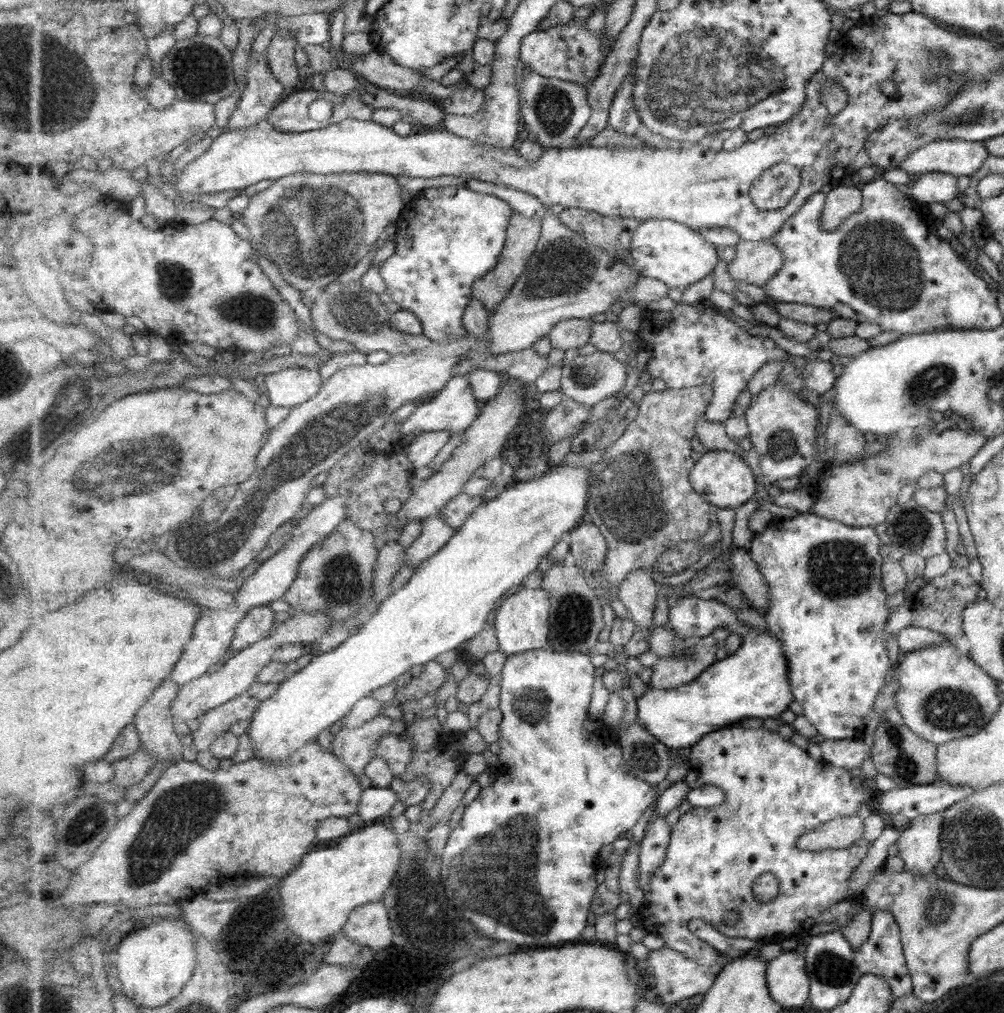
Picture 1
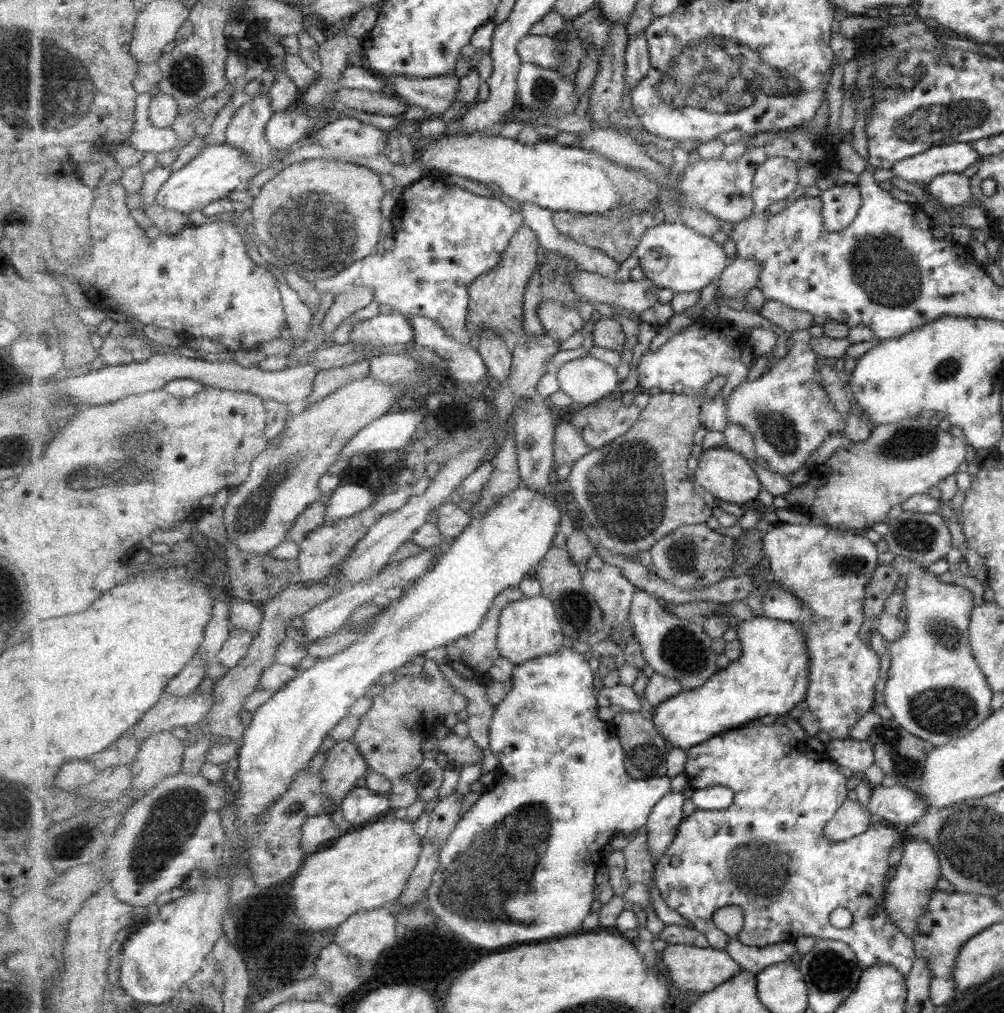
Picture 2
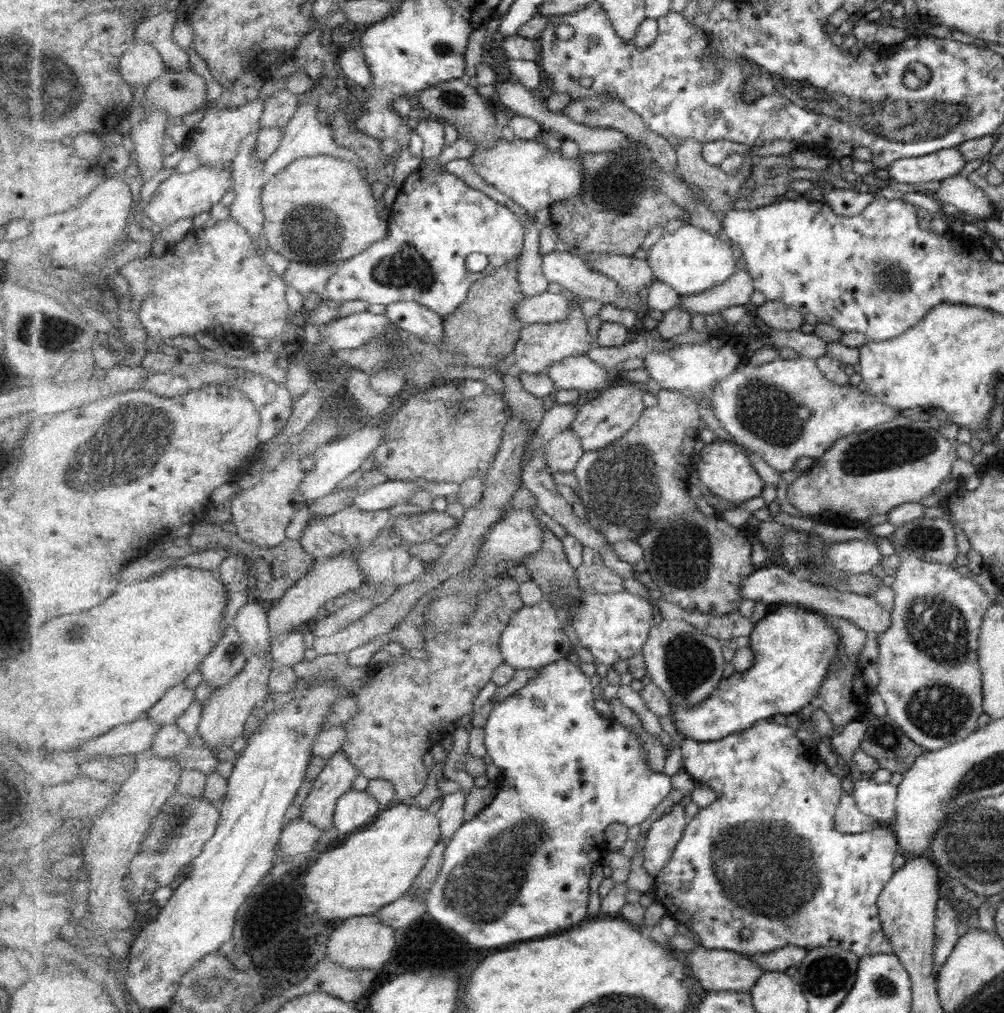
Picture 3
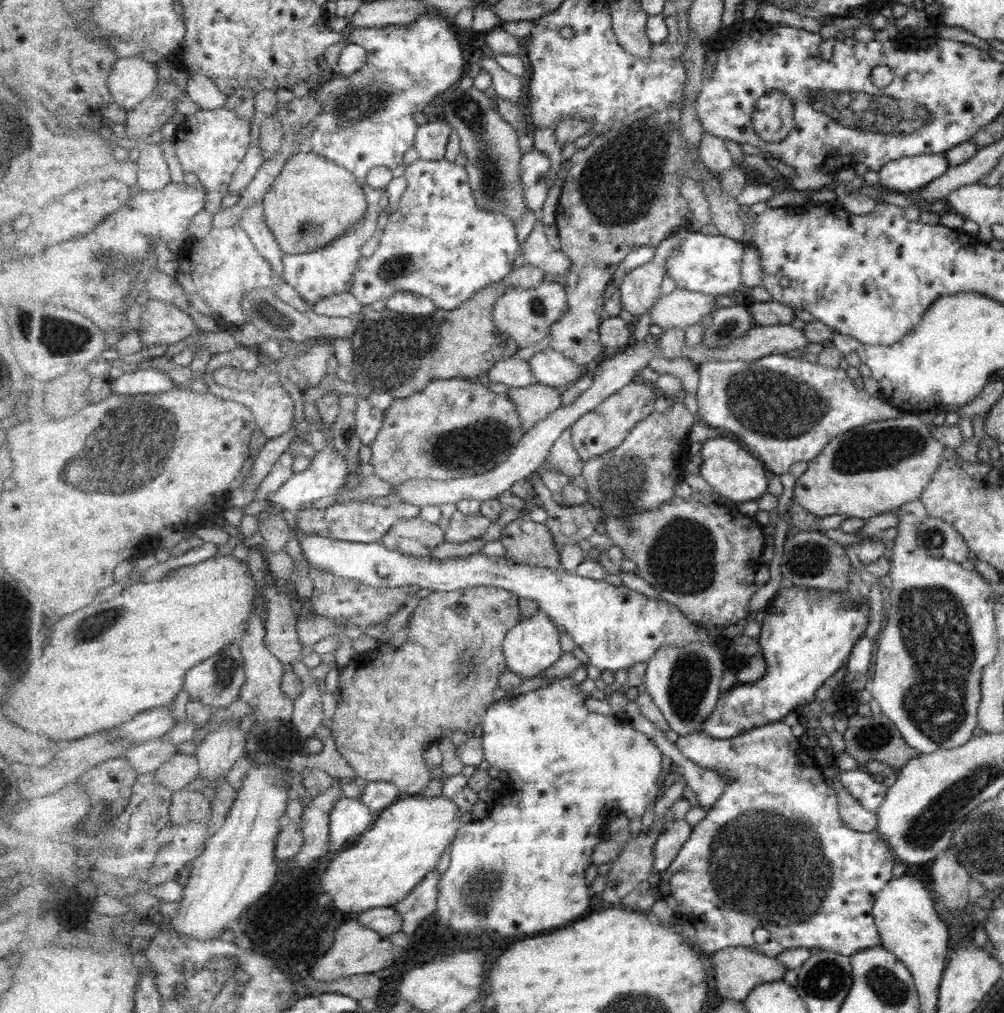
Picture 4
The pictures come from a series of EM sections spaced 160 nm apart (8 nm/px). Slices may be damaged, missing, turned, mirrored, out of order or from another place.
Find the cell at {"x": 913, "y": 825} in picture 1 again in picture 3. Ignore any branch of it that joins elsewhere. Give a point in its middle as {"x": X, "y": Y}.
{"x": 907, "y": 910}

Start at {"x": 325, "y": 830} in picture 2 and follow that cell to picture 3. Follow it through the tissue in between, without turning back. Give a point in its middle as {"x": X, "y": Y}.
{"x": 299, "y": 838}

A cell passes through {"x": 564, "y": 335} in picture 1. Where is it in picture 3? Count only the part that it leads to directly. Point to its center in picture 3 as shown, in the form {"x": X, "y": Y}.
{"x": 549, "y": 308}

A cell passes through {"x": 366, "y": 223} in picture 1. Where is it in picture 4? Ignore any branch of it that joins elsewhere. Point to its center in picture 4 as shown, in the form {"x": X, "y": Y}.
{"x": 315, "y": 201}

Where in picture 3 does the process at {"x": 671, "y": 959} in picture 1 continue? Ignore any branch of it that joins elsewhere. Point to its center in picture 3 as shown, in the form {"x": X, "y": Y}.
{"x": 719, "y": 971}

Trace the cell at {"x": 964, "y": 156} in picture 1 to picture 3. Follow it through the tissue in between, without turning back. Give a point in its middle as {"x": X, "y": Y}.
{"x": 946, "y": 164}

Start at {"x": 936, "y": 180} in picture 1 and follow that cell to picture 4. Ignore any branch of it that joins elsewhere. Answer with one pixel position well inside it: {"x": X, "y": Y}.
{"x": 987, "y": 206}

